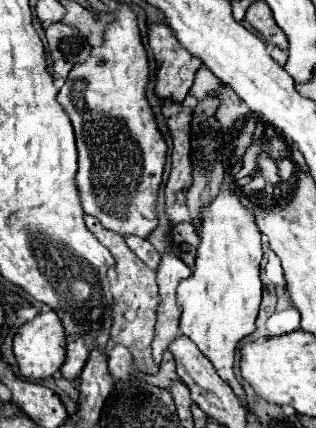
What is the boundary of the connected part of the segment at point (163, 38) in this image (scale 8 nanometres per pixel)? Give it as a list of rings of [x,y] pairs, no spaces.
[[[150,23],[148,25],[148,45],[152,47],[154,59],[156,59],[156,95],[160,99],[170,97],[172,101],[184,101],[184,97],[188,95],[192,83],[194,83],[194,75],[196,71],[202,67],[202,61],[198,61],[198,57],[190,55],[178,39],[174,39],[174,33],[170,33],[170,27],[164,23]]]

